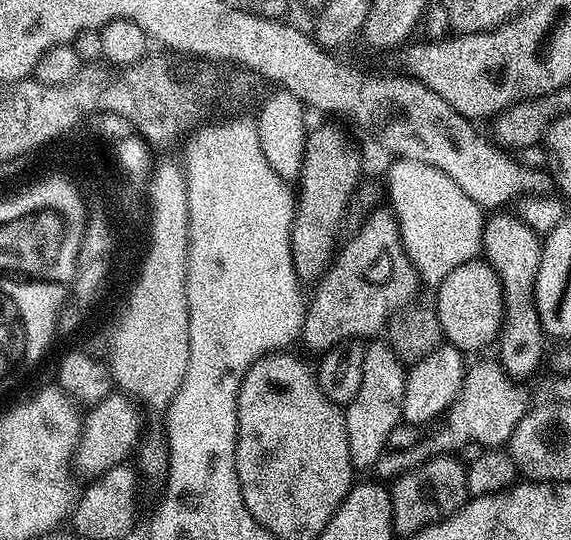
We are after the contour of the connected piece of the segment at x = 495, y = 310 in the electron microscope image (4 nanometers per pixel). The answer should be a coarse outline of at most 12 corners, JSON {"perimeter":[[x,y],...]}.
{"perimeter":[[476,258],[437,285],[446,343],[464,354],[496,343],[503,287]]}

